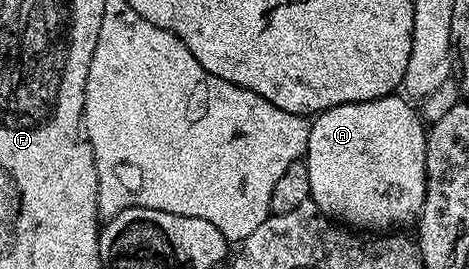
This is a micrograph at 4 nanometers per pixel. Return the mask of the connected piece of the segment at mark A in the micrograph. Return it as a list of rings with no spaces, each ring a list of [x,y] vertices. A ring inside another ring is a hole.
[[[393,95],[390,97],[379,97],[373,101],[346,103],[333,109],[327,109],[324,113],[315,114],[314,120],[311,122],[312,130],[310,131],[306,154],[306,164],[310,171],[310,191],[312,192],[310,200],[326,216],[331,217],[333,221],[341,226],[351,227],[356,231],[392,231],[397,227],[404,227],[400,225],[406,224],[407,221],[412,223],[419,218],[422,211],[422,203],[426,199],[426,139],[428,135],[421,114],[415,108],[412,110],[407,103],[409,104],[403,96]]]

